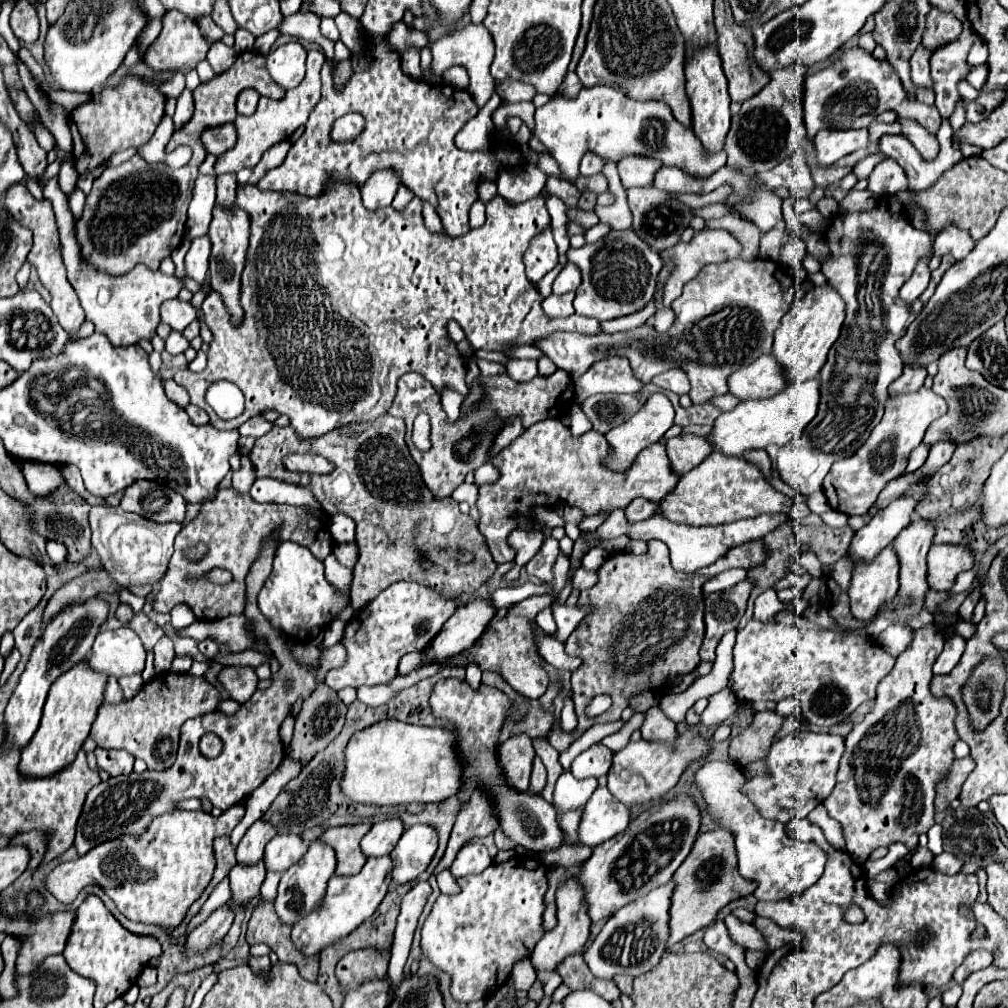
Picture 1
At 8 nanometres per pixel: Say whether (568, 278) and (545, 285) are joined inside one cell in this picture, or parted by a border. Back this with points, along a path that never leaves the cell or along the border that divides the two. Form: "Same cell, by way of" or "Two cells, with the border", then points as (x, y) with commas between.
Two cells, with the border (553, 294), (553, 283), (555, 282), (557, 275), (561, 273), (563, 267), (565, 266)

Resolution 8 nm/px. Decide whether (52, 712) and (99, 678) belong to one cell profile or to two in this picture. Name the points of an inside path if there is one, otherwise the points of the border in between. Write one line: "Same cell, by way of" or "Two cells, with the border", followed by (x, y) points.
Same cell, by way of (51, 718), (62, 713)

